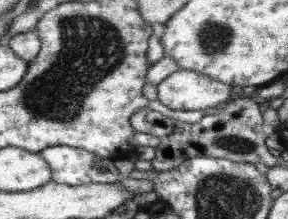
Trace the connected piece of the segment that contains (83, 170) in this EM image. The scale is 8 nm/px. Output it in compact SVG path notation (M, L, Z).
M51 146L39 153L52 171L52 181L69 186L113 184L124 177L111 159L69 146Z

